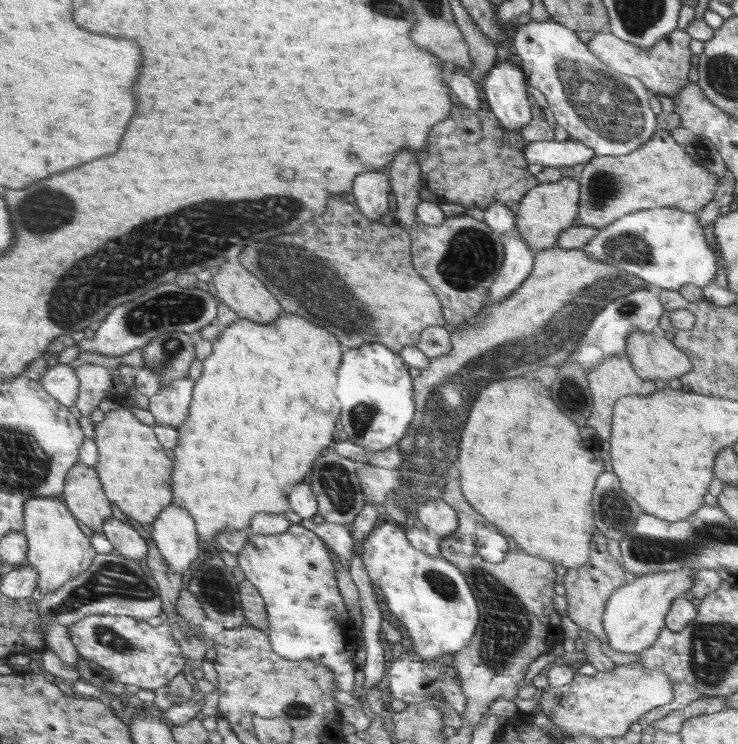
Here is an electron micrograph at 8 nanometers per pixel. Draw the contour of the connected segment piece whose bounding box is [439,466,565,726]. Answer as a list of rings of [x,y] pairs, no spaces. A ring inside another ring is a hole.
[[[458,466],[449,467],[441,487],[440,498],[456,511],[458,528],[452,535],[439,539],[440,555],[459,567],[467,582],[472,582],[476,598],[480,598],[480,630],[476,630],[476,638],[472,637],[468,643],[468,650],[459,650],[460,654],[454,654],[451,663],[467,698],[466,711],[458,724],[476,726],[495,700],[516,698],[518,682],[524,678],[528,664],[540,654],[551,652],[556,642],[562,643],[565,631],[560,623],[561,614],[554,610],[554,596],[557,595],[554,584],[557,582],[552,561],[526,554],[524,562],[522,552],[516,548],[512,538],[509,538],[506,556],[509,562],[492,564],[482,560],[474,546],[474,532],[476,526],[486,520],[470,508],[471,503],[466,502]]]

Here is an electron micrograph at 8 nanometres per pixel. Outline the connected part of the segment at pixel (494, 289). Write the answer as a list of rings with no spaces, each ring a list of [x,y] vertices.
[[[504,233],[506,241],[503,243],[506,249],[506,257],[503,259],[503,267],[499,270],[499,276],[495,284],[491,286],[491,296],[488,296],[487,306],[494,306],[498,302],[504,302],[508,296],[518,290],[518,287],[530,276],[535,260],[528,249],[528,242],[524,242],[522,236],[511,236]]]

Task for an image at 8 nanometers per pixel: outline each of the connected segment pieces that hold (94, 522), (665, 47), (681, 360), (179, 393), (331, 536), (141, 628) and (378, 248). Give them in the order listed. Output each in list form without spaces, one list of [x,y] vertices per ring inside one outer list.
[[[80,462],[69,474],[63,495],[82,525],[100,534],[105,534],[105,525],[114,518],[111,498],[103,488],[97,468]]]
[[[677,30],[665,34],[658,39],[656,44],[646,49],[630,44],[612,33],[596,33],[587,46],[602,62],[609,67],[616,69],[625,75],[632,75],[639,78],[648,90],[652,90],[654,95],[676,96],[684,86],[690,84],[688,72],[692,66],[692,51],[690,51],[690,41],[693,38],[684,30]]]
[[[634,332],[627,340],[627,354],[640,378],[664,380],[675,384],[683,374],[690,373],[690,356],[663,334]]]
[[[189,376],[161,388],[160,394],[153,399],[158,423],[178,428],[187,420],[191,414],[191,401],[194,400],[194,386],[194,379]]]
[[[304,518],[300,524],[308,530],[314,530],[324,542],[332,548],[338,556],[343,556],[346,560],[352,560],[358,553],[355,553],[356,538],[352,534],[350,523],[316,523],[313,518]]]
[[[92,615],[80,620],[78,624],[72,624],[69,629],[72,633],[72,641],[76,643],[82,658],[93,660],[96,664],[112,672],[117,680],[125,684],[136,684],[144,689],[157,692],[160,688],[175,681],[186,663],[170,622],[164,622],[156,627],[148,624],[144,619],[128,615]]]
[[[332,196],[328,198],[328,210],[316,218],[316,222],[308,222],[300,234],[286,234],[270,238],[268,242],[251,244],[235,262],[264,283],[285,314],[298,314],[299,318],[312,322],[316,327],[324,326],[324,330],[334,335],[346,348],[380,343],[400,353],[404,347],[414,346],[428,326],[446,326],[439,297],[414,268],[412,258],[411,237],[402,227],[396,223],[393,226],[372,223],[358,206],[350,206],[342,198]]]

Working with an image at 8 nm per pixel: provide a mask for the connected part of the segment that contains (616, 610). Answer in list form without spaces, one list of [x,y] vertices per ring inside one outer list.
[[[696,568],[658,571],[651,575],[637,576],[616,589],[607,602],[603,614],[603,626],[607,631],[607,643],[618,652],[634,652],[647,649],[658,640],[666,626],[666,616],[675,598],[682,596],[694,586]]]

